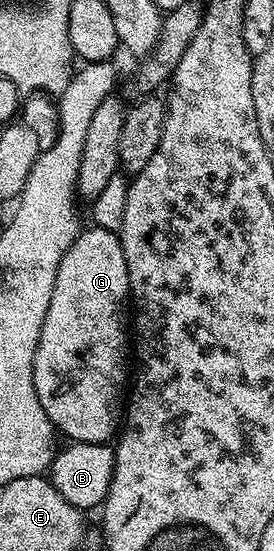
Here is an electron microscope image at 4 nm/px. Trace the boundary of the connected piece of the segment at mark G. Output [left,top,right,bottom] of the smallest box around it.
[34,228,130,443]

